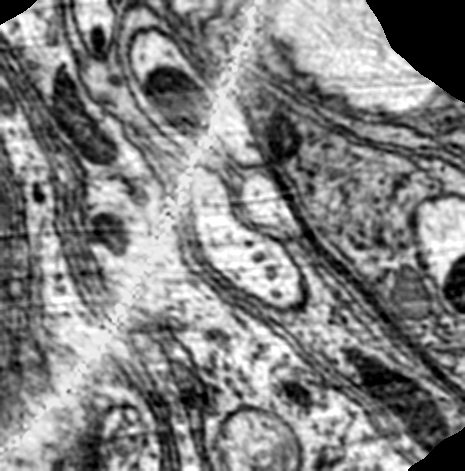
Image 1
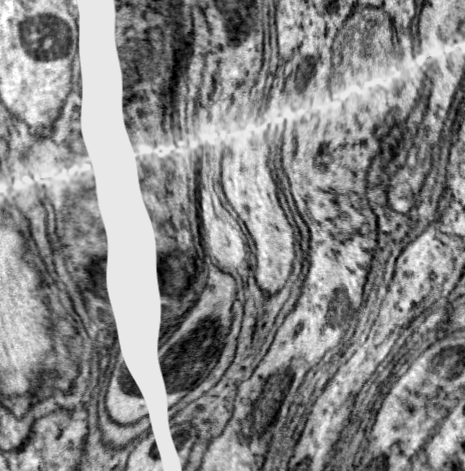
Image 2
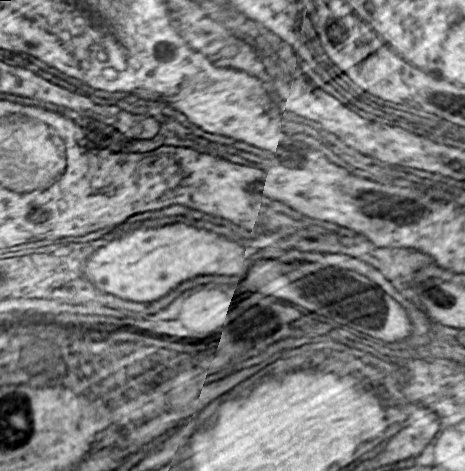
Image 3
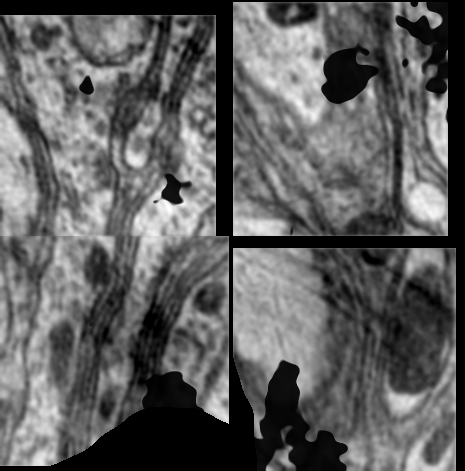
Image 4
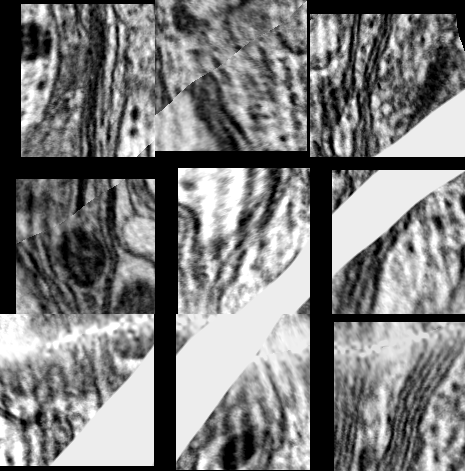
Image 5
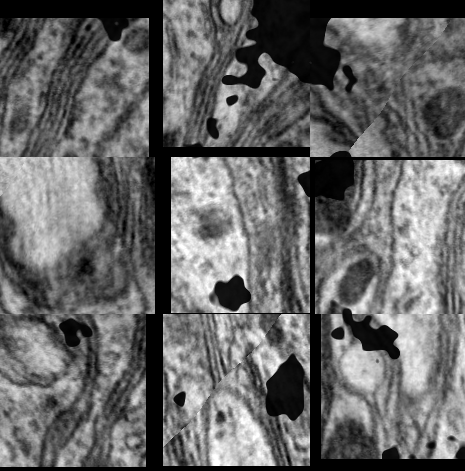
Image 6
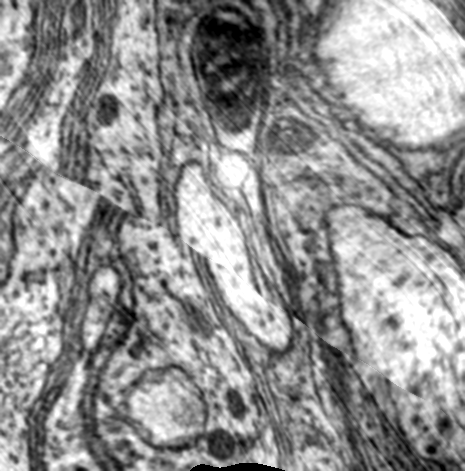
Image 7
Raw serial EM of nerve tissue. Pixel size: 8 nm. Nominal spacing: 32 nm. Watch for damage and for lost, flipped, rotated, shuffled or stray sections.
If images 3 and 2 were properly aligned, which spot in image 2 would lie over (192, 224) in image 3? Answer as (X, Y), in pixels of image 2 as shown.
(294, 240)

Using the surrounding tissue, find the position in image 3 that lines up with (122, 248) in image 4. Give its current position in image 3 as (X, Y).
(252, 160)

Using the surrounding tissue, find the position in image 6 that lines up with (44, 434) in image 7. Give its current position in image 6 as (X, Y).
(132, 350)

